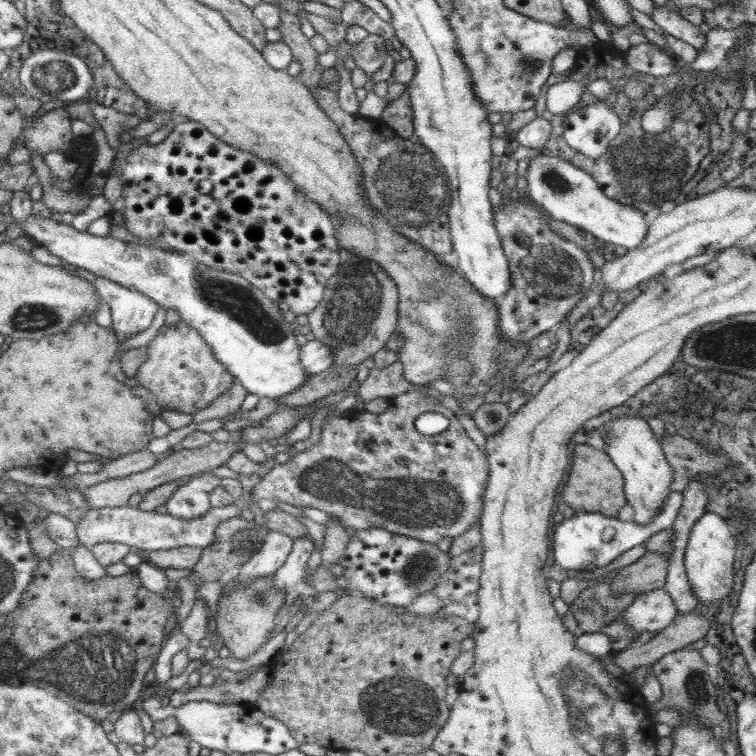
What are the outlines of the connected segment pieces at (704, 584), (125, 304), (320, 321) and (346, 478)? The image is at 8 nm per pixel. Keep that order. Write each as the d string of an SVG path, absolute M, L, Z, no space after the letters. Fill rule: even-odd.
M706 511L692 527L685 546L684 566L693 594L704 609L721 604L734 586L732 564L736 558L736 543L727 519L716 513Z
M77 269L80 277L89 280L97 290L97 294L110 305L112 311L112 328L115 330L119 349L117 350L117 359L125 351L120 349L120 344L125 338L146 330L154 321L155 314L159 306L151 299L138 292L130 290L112 282L107 278L96 276L84 269Z
M349 256L339 272L326 280L319 306L308 314L314 338L327 344L335 357L333 364L359 366L386 346L398 327L399 294L396 283L375 262Z
M407 391L406 393L394 396L389 399L388 408L381 414L370 413L363 410L362 412L351 412L350 414L343 414L339 417L332 417L330 422L321 424L321 437L316 445L312 445L296 453L293 458L286 464L275 465L272 470L269 470L256 486L251 491L251 498L254 501L260 500L260 498L266 498L270 500L280 500L291 504L292 506L300 506L300 508L312 506L312 508L319 508L324 512L327 512L329 516L337 518L347 533L355 532L355 530L368 530L369 528L383 528L388 532L394 534L401 534L402 536L411 536L412 538L418 538L422 542L440 542L445 538L456 538L464 534L470 528L474 528L475 524L479 522L481 514L483 513L483 496L487 485L487 478L489 475L489 463L487 462L487 456L485 452L476 445L470 437L466 434L466 431L459 423L456 415L444 405L441 405L437 398L426 395L424 391ZM423 412L437 412L443 414L448 418L450 426L440 434L432 436L424 436L420 434L415 427L415 420Z

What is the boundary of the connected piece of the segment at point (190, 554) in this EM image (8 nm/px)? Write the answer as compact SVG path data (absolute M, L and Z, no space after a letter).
M197 546L169 548L164 550L151 550L144 553L144 558L152 565L166 568L188 568L192 569L198 562L202 548Z

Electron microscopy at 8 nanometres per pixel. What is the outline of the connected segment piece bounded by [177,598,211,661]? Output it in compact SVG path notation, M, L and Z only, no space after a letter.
M195 598L190 614L181 622L177 630L182 631L189 642L185 645L187 650L187 659L196 661L203 659L204 649L200 647L200 640L206 636L208 630L208 618L211 613L206 602Z

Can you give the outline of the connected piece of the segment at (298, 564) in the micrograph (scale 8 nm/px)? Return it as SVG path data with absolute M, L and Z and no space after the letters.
M310 536L297 538L286 562L273 573L273 588L287 589L293 584L302 584L305 578L308 558L315 550L313 539Z

